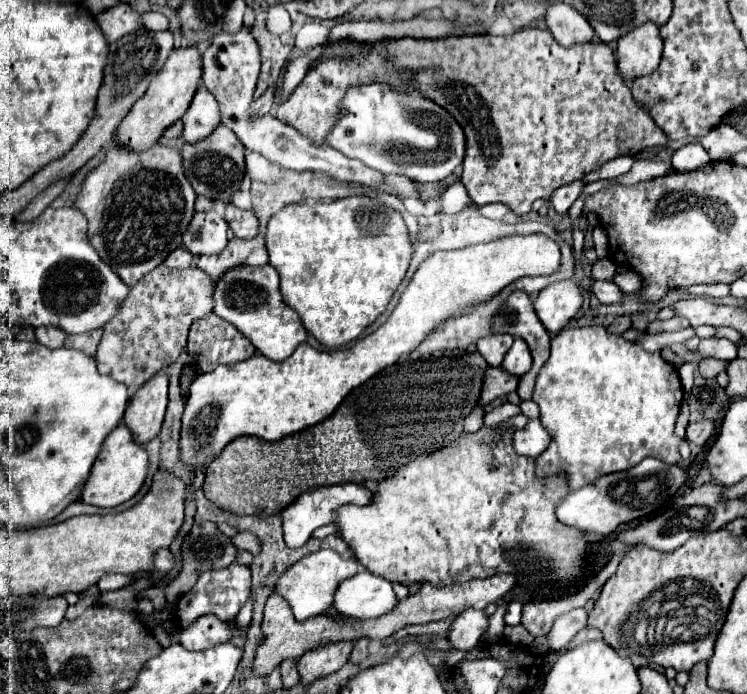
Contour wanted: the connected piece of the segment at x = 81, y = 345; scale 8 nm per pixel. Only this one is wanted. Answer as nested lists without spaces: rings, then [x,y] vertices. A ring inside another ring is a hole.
[[[92,330],[92,332],[86,332],[86,334],[68,336],[66,342],[64,342],[64,346],[66,346],[66,348],[74,348],[74,350],[82,350],[82,352],[86,352],[88,356],[94,356],[100,336],[102,336],[102,330]]]

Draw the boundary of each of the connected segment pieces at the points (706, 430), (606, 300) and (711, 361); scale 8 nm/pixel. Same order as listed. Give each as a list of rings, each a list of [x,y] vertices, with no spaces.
[[[700,420],[690,422],[686,428],[686,438],[698,446],[704,446],[714,436],[714,420]]]
[[[596,280],[594,286],[592,286],[596,298],[602,302],[602,304],[614,304],[614,302],[620,302],[626,294],[620,292],[620,288],[616,288],[614,282],[606,282],[606,280]]]
[[[704,358],[700,360],[700,374],[704,378],[714,378],[718,372],[726,370],[728,362],[726,360],[716,360],[716,358]]]

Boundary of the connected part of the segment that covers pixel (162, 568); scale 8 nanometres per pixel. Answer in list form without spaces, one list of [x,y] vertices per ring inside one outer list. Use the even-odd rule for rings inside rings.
[[[162,548],[154,554],[154,570],[160,572],[160,574],[166,574],[170,568],[174,566],[174,558],[170,554],[168,548]]]

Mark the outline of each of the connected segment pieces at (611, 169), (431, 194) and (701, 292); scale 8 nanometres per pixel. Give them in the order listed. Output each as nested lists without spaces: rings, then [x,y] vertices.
[[[620,156],[620,158],[614,158],[612,162],[606,162],[606,166],[600,166],[596,172],[586,174],[584,180],[594,182],[594,180],[610,180],[610,178],[618,178],[618,176],[630,172],[634,160],[636,160],[634,156]]]
[[[414,182],[416,190],[420,192],[420,200],[422,202],[428,202],[436,196],[440,196],[444,190],[446,190],[446,184],[444,182],[434,182],[434,184],[422,184],[422,182]]]
[[[714,284],[714,286],[692,286],[690,290],[686,290],[688,294],[694,296],[714,296],[714,298],[722,298],[730,294],[730,288],[726,284]]]

